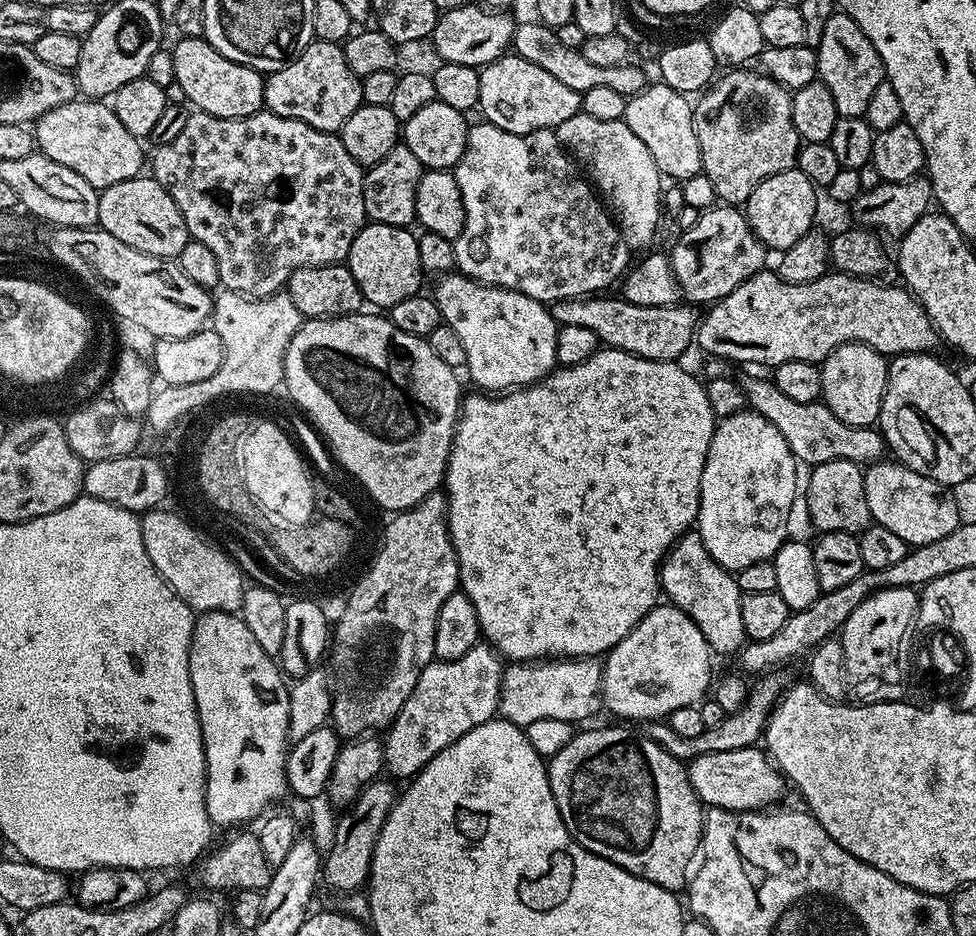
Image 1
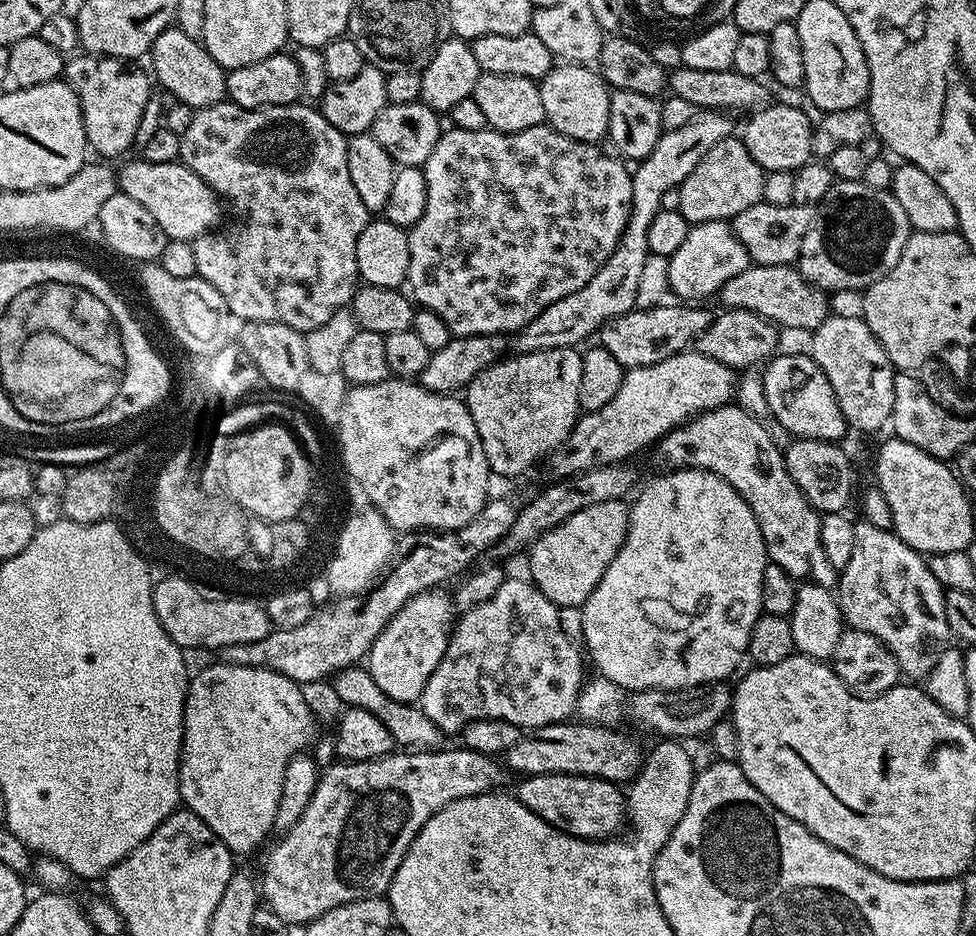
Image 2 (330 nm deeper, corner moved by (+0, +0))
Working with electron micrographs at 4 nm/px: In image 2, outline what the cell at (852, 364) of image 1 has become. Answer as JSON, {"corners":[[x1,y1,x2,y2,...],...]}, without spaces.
{"corners":[[832,314,814,329,811,336,811,358,822,374,826,374,826,382,834,386,834,398,838,398,838,406,842,406,849,429,876,432,883,424,885,427,892,418,896,372,886,350,882,350,878,338,874,338,870,326,866,326,859,315]]}

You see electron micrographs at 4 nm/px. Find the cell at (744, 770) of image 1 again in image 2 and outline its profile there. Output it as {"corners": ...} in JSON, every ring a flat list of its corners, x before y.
{"corners":[[587,722,572,723,547,724,521,735,520,740,510,746,506,753,507,767,513,773,520,772,521,777,542,774,593,776,621,786,635,780,640,769,645,767,646,760,639,746,630,737,615,732,615,727]]}

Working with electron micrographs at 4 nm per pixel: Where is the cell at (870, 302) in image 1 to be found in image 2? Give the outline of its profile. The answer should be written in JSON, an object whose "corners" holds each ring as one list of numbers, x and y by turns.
{"corners":[[663,302,657,305,656,308,636,308,631,312,622,314,618,318,614,318,600,329,598,333,599,347,610,350,610,354,614,354,614,358,618,358,618,362,626,370,637,368,638,366,654,366,654,362,662,362,674,354,689,351,695,345,698,337,712,325,713,313,708,313,704,306,689,306,684,302,672,303,676,304]]}

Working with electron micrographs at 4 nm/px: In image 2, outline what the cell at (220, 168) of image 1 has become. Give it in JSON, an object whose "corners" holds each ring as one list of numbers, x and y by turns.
{"corners":[[231,102,212,104,208,108,197,108,193,114,190,126,186,126,186,134,180,136,180,160,187,168,194,170,206,186,220,197,221,201,232,203,234,211,240,215,237,224,229,226,225,232,213,230,205,236,191,241,196,263,196,275,214,286,218,293,226,300,226,306,233,317,240,322,278,322,290,326,294,330,305,334,312,332,329,322,341,309,351,305,352,298,358,287,358,234,366,230,370,214,366,206,362,206,362,198,358,198,358,190,354,190,354,182,350,178,350,170,346,167,347,139,343,132,339,132,315,107,304,102,287,104,286,106,270,106,269,108,243,108]]}

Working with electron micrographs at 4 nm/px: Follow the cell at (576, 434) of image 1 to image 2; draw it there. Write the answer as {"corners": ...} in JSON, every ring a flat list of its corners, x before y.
{"corners":[[735,403,725,404,723,408,715,408,709,412,701,412,693,420,688,420,681,428,667,432,658,441,660,456,673,469,704,468,708,472,718,474,748,505,756,516,758,526,764,535,764,545,771,563,782,566,786,574,790,574,797,582,817,584,823,588,835,589,838,584,838,569,826,562,826,554,822,550,822,534,820,533,821,513,810,506,810,502,794,486,794,478,790,478,790,470,786,470,786,462,782,448,771,440,762,421,755,420,746,410]]}

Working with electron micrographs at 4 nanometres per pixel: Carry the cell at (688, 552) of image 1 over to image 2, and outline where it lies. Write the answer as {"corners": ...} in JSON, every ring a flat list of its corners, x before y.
{"corners":[[624,500,598,502,598,506,586,506,586,510,570,514,566,522,539,536,526,552,527,575,532,583,560,608,579,608,584,605,610,562,614,562,620,553,628,533,629,511,629,505]]}

